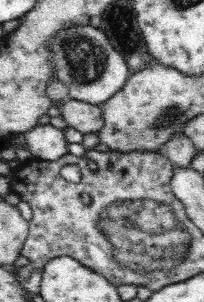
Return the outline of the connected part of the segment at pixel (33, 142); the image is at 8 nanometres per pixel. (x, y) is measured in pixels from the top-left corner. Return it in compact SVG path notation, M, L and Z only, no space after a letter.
M38 124L31 131L22 135L25 138L27 147L30 149L32 158L56 161L68 154L68 151L66 151L68 144L65 139L65 131L54 127L54 125Z

